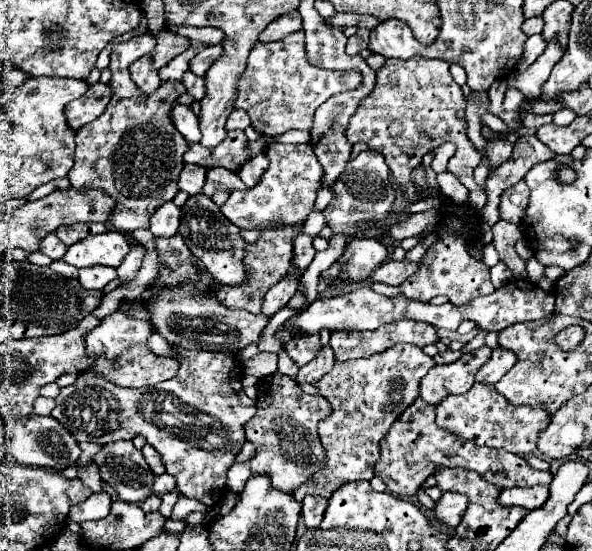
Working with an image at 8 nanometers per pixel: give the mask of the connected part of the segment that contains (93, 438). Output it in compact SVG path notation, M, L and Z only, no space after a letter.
M177 350L183 354L177 376L153 388L121 388L93 372L79 374L75 384L61 388L51 416L79 442L109 444L143 436L159 452L167 474L177 480L179 494L201 500L211 508L225 492L227 470L245 442L243 426L255 416L257 408L243 392L243 370L233 356Z

